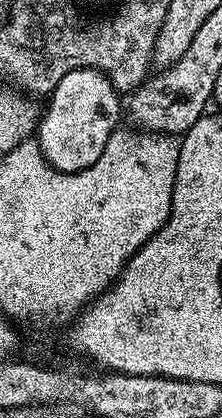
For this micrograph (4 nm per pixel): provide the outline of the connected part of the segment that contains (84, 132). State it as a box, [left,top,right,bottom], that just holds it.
[38,68,122,172]

